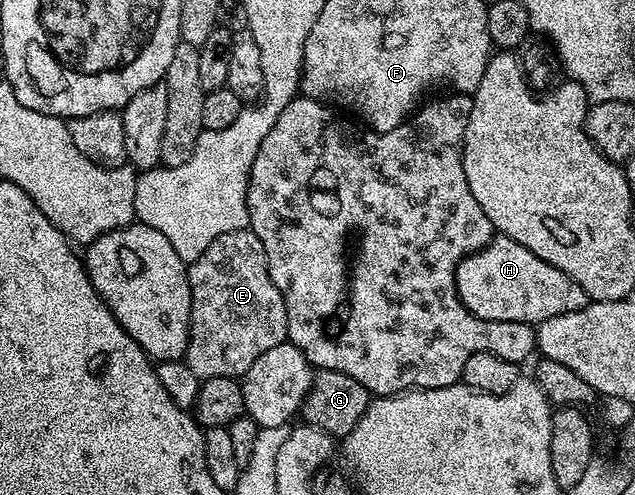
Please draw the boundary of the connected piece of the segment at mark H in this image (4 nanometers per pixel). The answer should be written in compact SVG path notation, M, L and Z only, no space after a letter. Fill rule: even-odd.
M501 234L495 235L480 251L465 256L454 277L462 305L476 318L485 320L537 326L548 318L580 310L588 303L585 290L568 278L564 270L544 262L544 258L536 258L532 250Z

